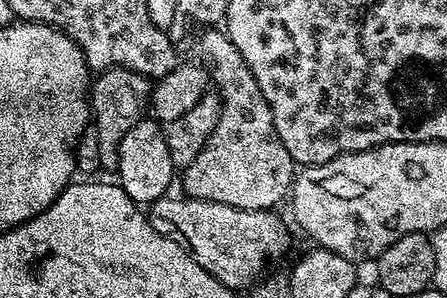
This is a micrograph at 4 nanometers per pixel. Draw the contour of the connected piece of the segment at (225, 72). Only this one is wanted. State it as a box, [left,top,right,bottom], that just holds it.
[183,27,295,210]

